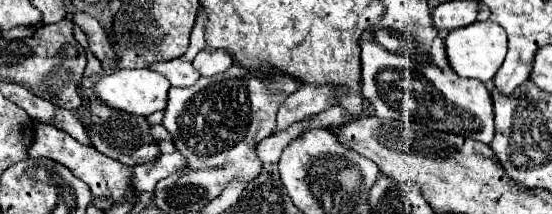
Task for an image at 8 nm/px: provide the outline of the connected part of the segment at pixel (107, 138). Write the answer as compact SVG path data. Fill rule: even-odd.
M85 78L83 80L83 90L85 90L85 96L89 98L91 102L91 110L85 110L85 106L81 106L77 112L81 114L81 122L87 122L89 128L87 128L87 134L93 142L93 146L113 158L113 160L119 160L127 166L131 164L143 164L143 162L149 162L149 160L155 160L159 152L159 146L155 144L151 132L149 132L149 124L143 116L129 116L125 112L119 112L119 110L113 110L113 108L107 108L105 104L101 104L97 100L97 96L93 96L93 84L97 82L97 78Z

